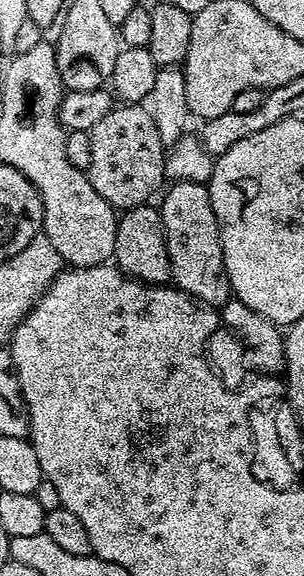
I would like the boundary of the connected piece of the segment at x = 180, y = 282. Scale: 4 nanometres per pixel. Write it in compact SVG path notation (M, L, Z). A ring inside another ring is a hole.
M174 181L164 193L160 198L159 208L163 219L167 255L171 263L172 284L205 305L220 307L227 304L231 300L229 276L223 263L219 223L211 207L208 184Z

